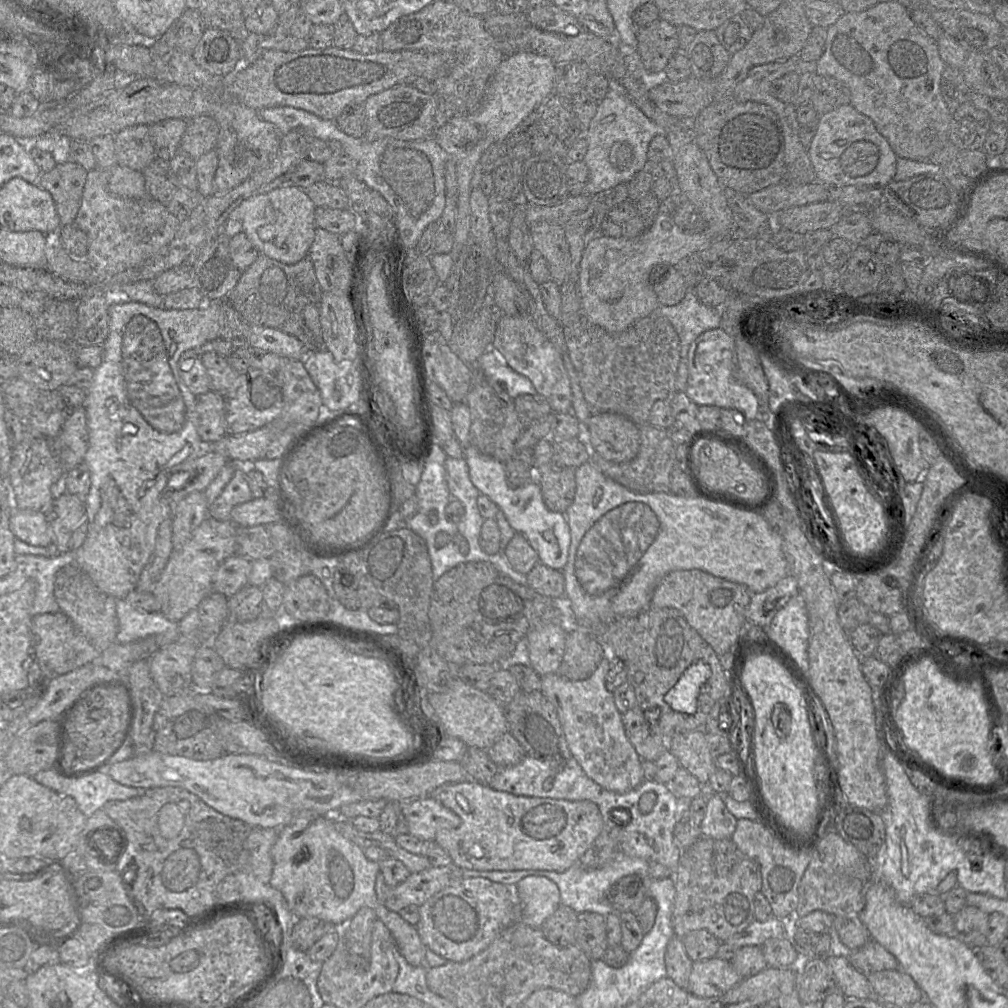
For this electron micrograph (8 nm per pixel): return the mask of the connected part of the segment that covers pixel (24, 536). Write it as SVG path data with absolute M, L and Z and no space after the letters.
M15 509L10 530L16 538L32 546L53 545L53 532L43 510Z

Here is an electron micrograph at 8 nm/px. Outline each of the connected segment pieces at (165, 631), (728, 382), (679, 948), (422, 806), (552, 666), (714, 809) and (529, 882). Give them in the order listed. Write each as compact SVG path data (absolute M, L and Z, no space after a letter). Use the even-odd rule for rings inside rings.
M121 598L116 602L116 614L119 629L115 643L126 644L158 634L166 637L168 644L182 640L178 623L168 620L160 611L137 610Z
M722 328L701 333L688 351L688 379L685 394L698 406L717 406L740 412L747 420L762 417L758 399L748 387L733 378L734 340Z
M676 935L667 944L665 965L667 977L680 988L687 989L693 961L687 955L681 938Z
M434 796L409 800L402 804L402 814L408 826L408 834L424 841L433 841L436 833L442 829L454 829L461 824L460 817L444 807Z
M547 623L531 627L526 635L530 666L539 676L557 673L566 644L565 624Z
M713 793L707 796L706 813L700 823L701 834L713 839L731 838L737 820L725 805L723 796Z
M527 876L515 886L515 896L520 902L520 921L539 928L552 915L560 902L557 885L543 876Z

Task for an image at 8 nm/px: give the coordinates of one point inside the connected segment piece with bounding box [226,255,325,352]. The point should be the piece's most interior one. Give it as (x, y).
(269, 293)

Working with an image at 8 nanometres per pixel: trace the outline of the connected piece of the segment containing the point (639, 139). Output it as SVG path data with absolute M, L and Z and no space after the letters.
M612 85L598 103L595 116L584 131L587 151L583 161L588 167L589 177L583 194L594 195L604 192L631 178L648 165L650 141L660 133L658 126L647 117L619 87Z

